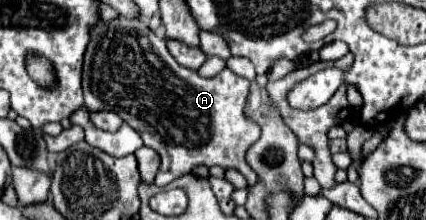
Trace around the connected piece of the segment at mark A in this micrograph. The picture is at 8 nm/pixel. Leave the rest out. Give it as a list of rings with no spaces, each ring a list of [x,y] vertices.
[[[116,18],[112,22],[98,22],[98,26],[92,30],[92,40],[84,56],[82,88],[84,104],[90,112],[114,110],[128,126],[132,126],[142,136],[146,146],[154,148],[162,156],[162,164],[154,180],[158,186],[166,186],[168,182],[190,174],[190,170],[196,166],[222,166],[224,170],[232,166],[248,180],[250,186],[256,182],[254,170],[244,160],[246,150],[260,138],[258,124],[248,122],[244,116],[244,102],[250,90],[250,82],[236,76],[228,68],[224,68],[214,78],[202,78],[194,70],[180,66],[168,52],[166,40],[158,38],[142,20]]]

